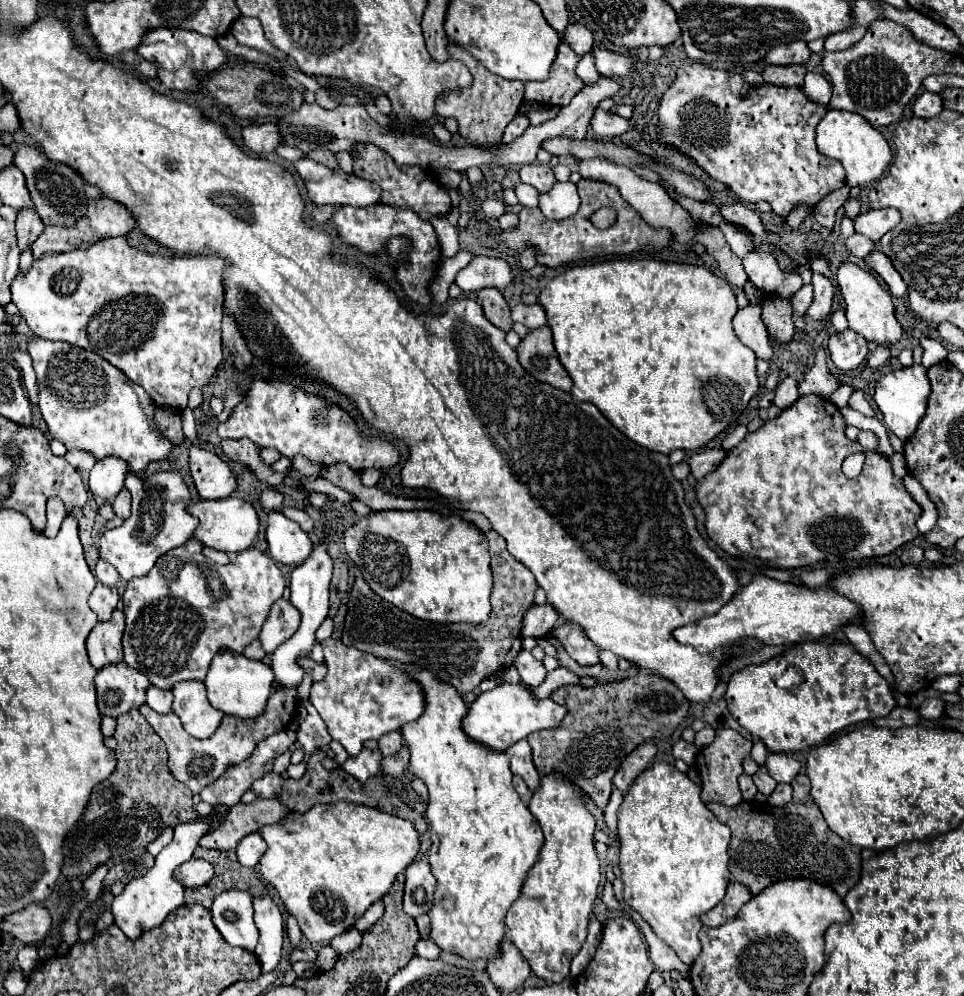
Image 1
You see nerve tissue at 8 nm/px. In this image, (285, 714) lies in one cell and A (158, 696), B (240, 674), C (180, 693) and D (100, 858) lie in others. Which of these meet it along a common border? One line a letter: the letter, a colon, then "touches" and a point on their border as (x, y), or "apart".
A: touches (156, 711)
B: touches (252, 719)
C: touches (191, 735)
D: touches (167, 753)

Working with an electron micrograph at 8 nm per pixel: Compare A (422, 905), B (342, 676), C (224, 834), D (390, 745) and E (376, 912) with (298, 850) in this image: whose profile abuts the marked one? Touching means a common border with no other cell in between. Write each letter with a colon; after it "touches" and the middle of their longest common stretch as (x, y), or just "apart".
A: touches (408, 864)
B: apart
C: touches (276, 823)
D: apart
E: touches (366, 910)

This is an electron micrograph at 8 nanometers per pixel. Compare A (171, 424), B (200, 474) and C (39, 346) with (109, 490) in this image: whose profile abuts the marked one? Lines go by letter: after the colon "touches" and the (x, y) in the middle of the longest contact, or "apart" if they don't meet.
A: apart
B: apart
C: touches (116, 457)

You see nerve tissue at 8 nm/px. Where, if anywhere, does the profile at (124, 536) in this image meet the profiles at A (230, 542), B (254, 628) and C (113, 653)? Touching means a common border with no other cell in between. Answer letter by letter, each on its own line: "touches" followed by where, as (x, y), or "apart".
A: touches (195, 518)
B: touches (158, 558)
C: apart

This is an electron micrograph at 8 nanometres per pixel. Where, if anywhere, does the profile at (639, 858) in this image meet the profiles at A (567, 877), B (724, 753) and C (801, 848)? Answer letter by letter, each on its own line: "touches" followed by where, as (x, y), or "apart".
A: apart
B: touches (701, 799)
C: touches (729, 839)

